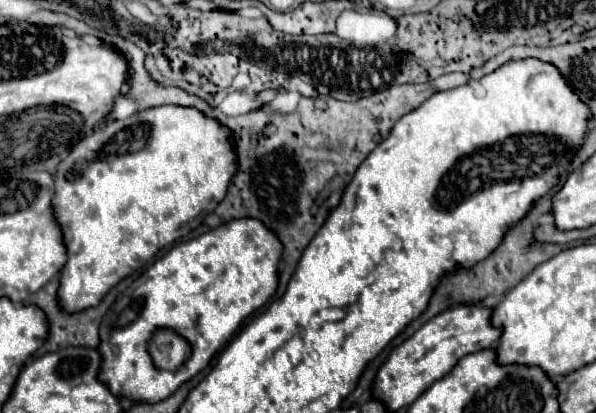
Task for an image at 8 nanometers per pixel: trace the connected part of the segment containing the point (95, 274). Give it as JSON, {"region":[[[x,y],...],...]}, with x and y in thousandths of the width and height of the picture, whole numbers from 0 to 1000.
{"region":[[[273,254],[243,264],[206,293],[183,298],[180,317],[133,341],[89,424],[92,467],[86,506],[92,540],[106,554],[112,603],[112,637],[102,651],[96,700],[99,748],[106,758],[133,758],[163,743],[186,695],[250,637],[263,608],[307,574],[307,545],[327,545],[334,521],[354,516],[378,477],[394,414],[394,356],[384,312],[324,259]]]}

